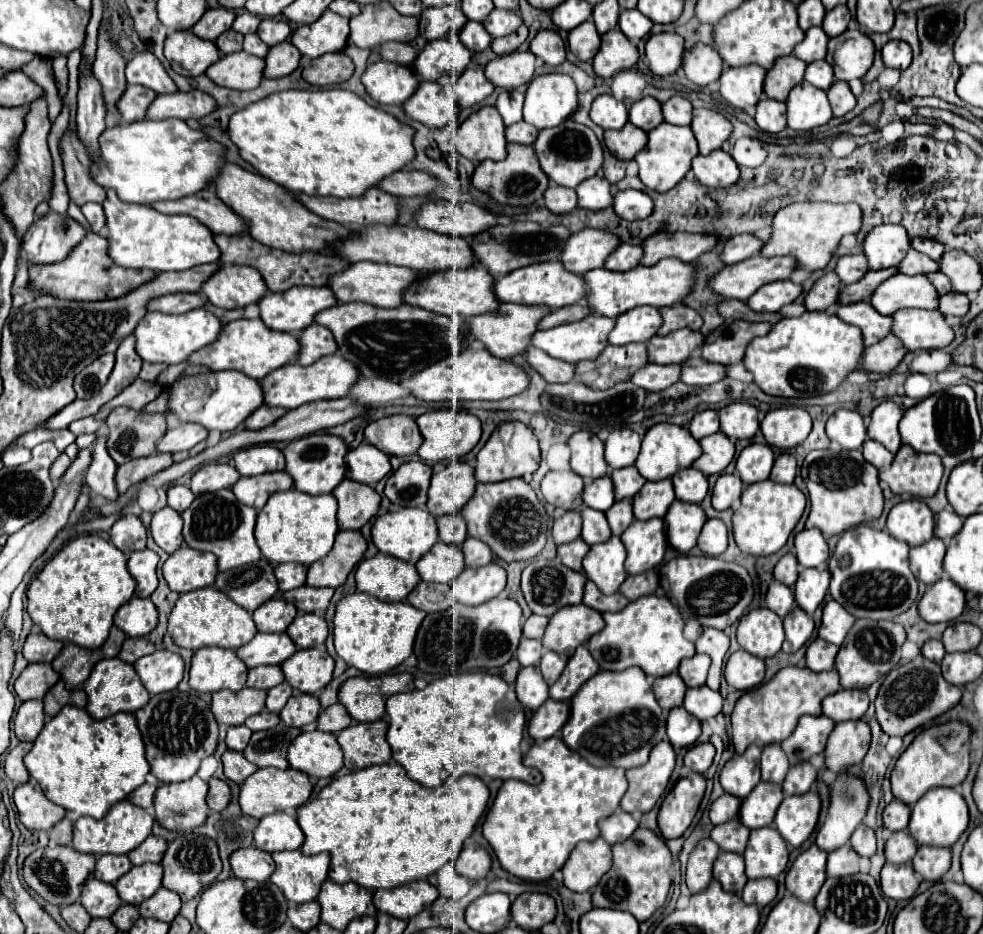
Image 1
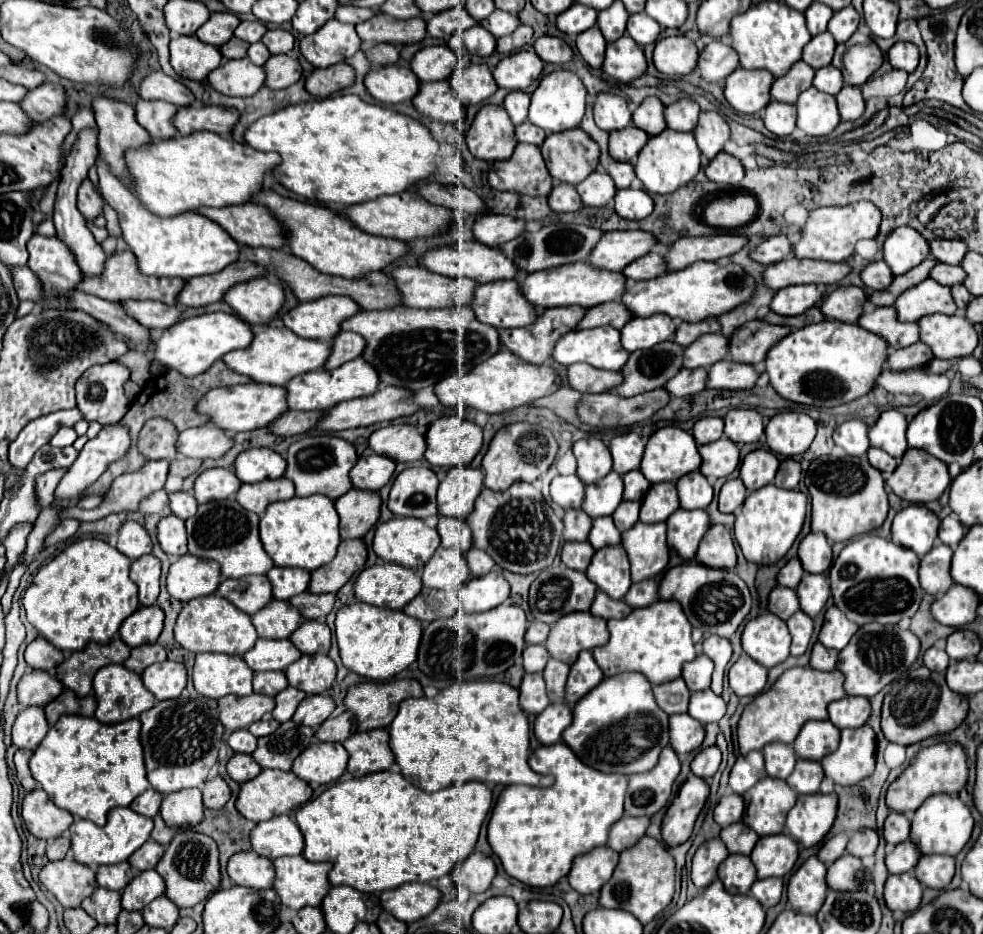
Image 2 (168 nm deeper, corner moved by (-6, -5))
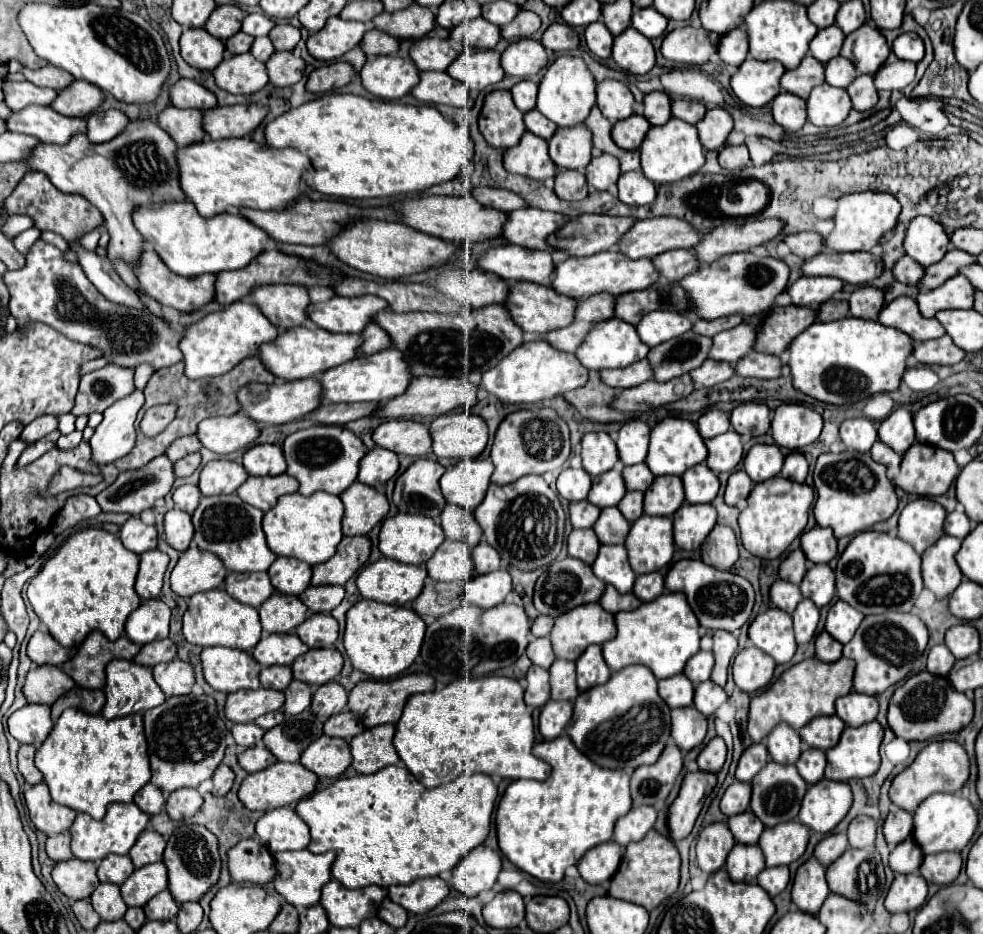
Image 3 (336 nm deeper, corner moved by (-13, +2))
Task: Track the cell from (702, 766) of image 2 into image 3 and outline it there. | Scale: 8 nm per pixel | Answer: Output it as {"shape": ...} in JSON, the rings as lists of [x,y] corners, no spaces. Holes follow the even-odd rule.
{"shape":[[[715,736],[715,738],[701,750],[701,754],[697,756],[697,764],[699,764],[699,768],[701,768],[703,772],[713,772],[713,774],[717,774],[717,772],[723,768],[725,754],[727,754],[727,748],[725,748],[723,738]]]}

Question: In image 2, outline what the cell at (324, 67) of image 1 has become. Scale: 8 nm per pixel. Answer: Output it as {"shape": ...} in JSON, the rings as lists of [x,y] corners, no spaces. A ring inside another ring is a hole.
{"shape":[[[348,63],[330,65],[326,69],[314,69],[306,79],[306,91],[314,97],[330,97],[332,93],[350,87],[354,83],[354,69]]]}

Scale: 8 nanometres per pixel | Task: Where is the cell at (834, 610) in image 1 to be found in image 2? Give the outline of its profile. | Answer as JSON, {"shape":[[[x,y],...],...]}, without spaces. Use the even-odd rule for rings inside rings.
{"shape":[[[830,607],[826,611],[826,619],[824,619],[824,625],[822,625],[822,631],[820,631],[818,639],[824,647],[840,651],[848,645],[850,637],[856,631],[858,631],[856,623],[852,623],[838,607]]]}

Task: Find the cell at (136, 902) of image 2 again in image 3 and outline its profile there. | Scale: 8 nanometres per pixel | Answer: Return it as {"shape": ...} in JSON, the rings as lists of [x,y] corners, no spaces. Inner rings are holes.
{"shape":[[[157,862],[135,870],[125,880],[125,884],[121,884],[121,896],[127,906],[143,906],[165,888],[167,888],[167,868],[163,866],[163,862]]]}

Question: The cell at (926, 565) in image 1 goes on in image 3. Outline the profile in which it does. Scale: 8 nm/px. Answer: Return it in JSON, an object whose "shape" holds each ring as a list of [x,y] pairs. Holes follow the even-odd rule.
{"shape":[[[945,534],[937,540],[937,544],[923,552],[923,584],[937,596],[937,600],[949,598],[949,594],[953,594],[963,580],[963,574],[955,562],[959,548],[961,540]]]}

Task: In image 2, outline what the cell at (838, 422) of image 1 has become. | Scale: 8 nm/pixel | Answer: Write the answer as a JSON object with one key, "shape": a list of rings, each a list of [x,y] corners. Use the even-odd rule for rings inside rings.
{"shape":[[[848,419],[834,431],[834,443],[840,445],[848,455],[860,457],[868,451],[868,425],[862,419]]]}

